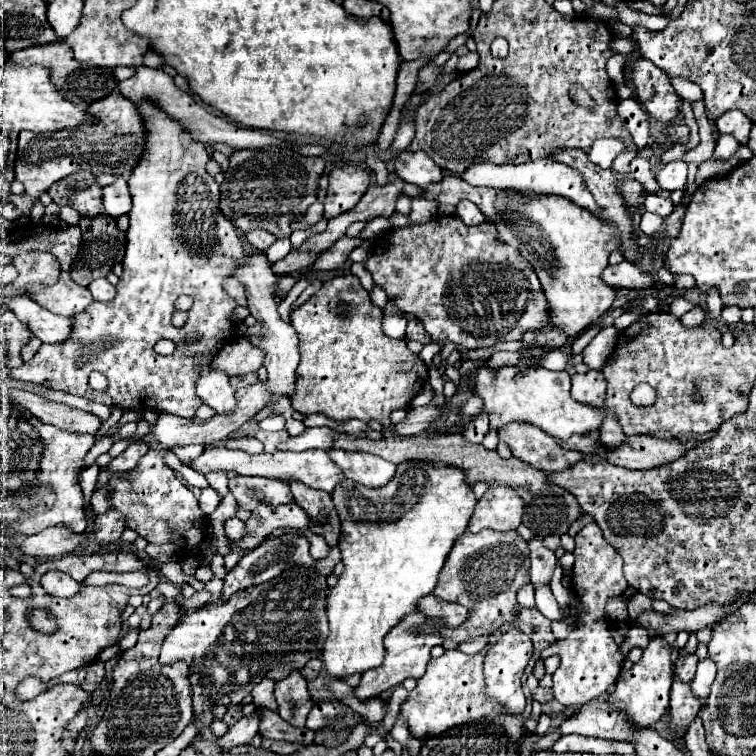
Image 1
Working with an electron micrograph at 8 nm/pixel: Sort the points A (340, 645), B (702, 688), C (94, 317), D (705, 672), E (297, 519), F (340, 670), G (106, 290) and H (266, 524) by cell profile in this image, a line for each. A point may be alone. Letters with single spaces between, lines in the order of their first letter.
A F
B D
C
E H
G

